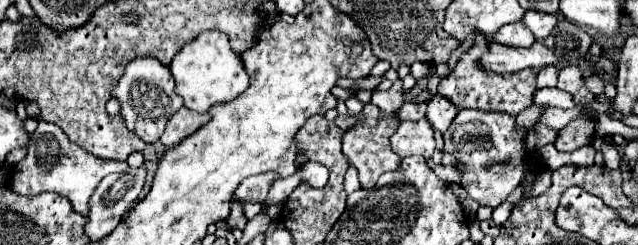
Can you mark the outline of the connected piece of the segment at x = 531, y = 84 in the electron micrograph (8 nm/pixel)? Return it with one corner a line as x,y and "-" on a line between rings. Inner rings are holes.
476,31
476,39
472,47
460,57
452,73
440,81
438,93
442,97
448,97
458,109
486,109
486,111
506,111
518,115
522,109
532,105
532,93
536,87
536,71
534,69
522,69
518,73
492,73
478,65
478,59
488,51
490,41
-
534,71
534,77
532,77

